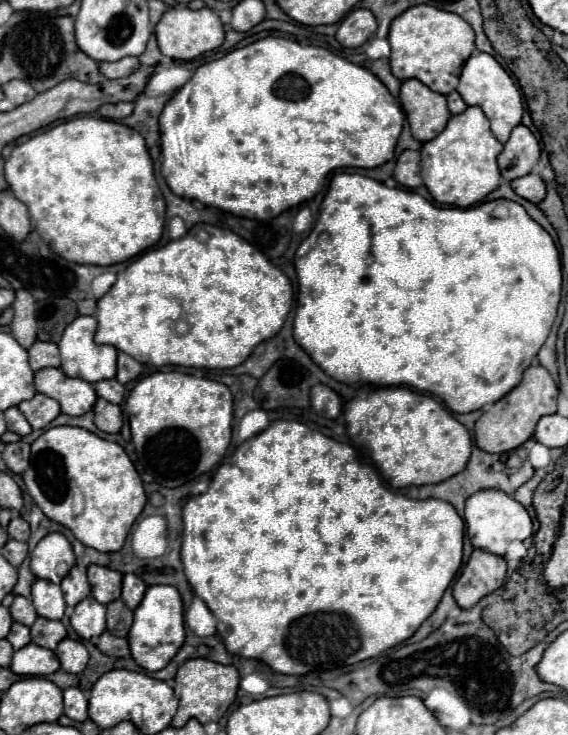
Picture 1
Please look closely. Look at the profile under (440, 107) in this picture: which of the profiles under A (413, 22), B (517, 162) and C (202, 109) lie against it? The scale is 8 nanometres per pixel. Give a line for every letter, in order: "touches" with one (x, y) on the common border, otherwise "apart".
A: touches (425, 85)
B: apart
C: touches (402, 109)

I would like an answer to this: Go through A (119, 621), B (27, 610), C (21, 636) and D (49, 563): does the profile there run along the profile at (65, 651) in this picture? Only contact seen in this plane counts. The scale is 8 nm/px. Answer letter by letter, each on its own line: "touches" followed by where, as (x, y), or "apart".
A: apart
B: apart
C: apart
D: apart

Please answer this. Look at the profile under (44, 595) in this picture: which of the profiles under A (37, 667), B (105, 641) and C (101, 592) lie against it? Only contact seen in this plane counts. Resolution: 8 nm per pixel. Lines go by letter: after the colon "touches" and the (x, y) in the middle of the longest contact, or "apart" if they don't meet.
A: apart
B: apart
C: apart

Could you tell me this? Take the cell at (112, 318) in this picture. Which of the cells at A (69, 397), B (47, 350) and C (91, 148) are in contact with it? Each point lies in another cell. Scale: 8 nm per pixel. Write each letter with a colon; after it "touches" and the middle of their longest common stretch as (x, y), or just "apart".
A: apart
B: apart
C: touches (142, 253)

